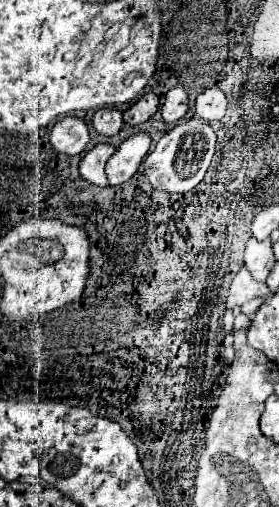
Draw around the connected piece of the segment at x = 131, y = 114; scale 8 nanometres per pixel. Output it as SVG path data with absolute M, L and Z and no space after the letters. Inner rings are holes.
M148 92L146 96L142 96L136 104L132 104L126 112L124 112L124 122L130 126L138 126L146 120L150 120L158 110L158 96L154 92Z

